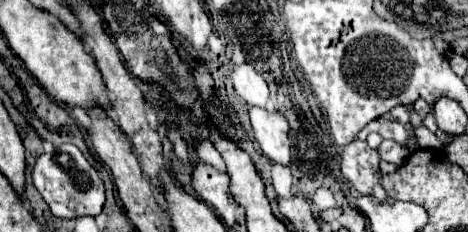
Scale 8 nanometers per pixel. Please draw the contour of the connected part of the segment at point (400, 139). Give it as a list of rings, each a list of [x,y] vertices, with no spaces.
[[[384,118],[372,120],[372,122],[358,134],[358,138],[364,140],[370,132],[378,132],[382,138],[394,140],[394,142],[398,142],[398,144],[402,144],[402,146],[406,146],[408,142],[414,140],[412,134],[410,134],[410,128],[406,128],[406,126],[398,124],[398,122],[392,122],[392,120],[384,120]]]

